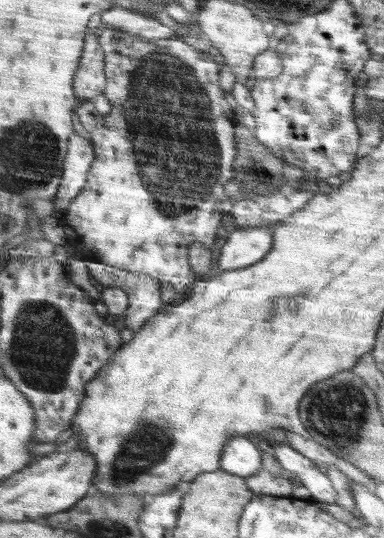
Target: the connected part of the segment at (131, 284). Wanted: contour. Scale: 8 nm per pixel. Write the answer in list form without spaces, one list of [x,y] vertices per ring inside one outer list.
[[[84,260],[88,271],[90,271],[90,276],[93,276],[98,284],[106,287],[118,287],[121,288],[127,295],[129,300],[128,308],[125,310],[124,315],[124,325],[126,328],[137,334],[142,326],[145,325],[148,319],[153,318],[160,310],[165,309],[165,305],[160,299],[160,288],[161,285],[158,284],[156,278],[144,274],[141,272],[130,272],[126,269],[120,269],[118,267],[113,267],[98,261]]]

